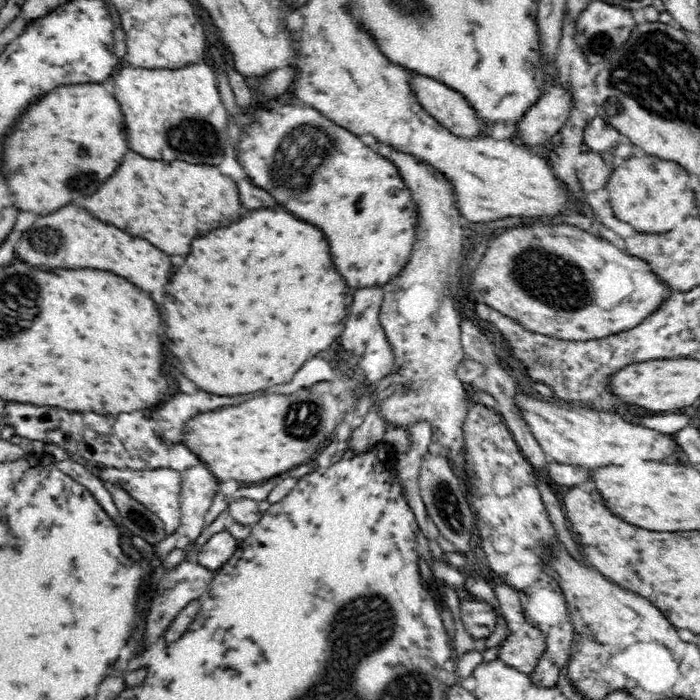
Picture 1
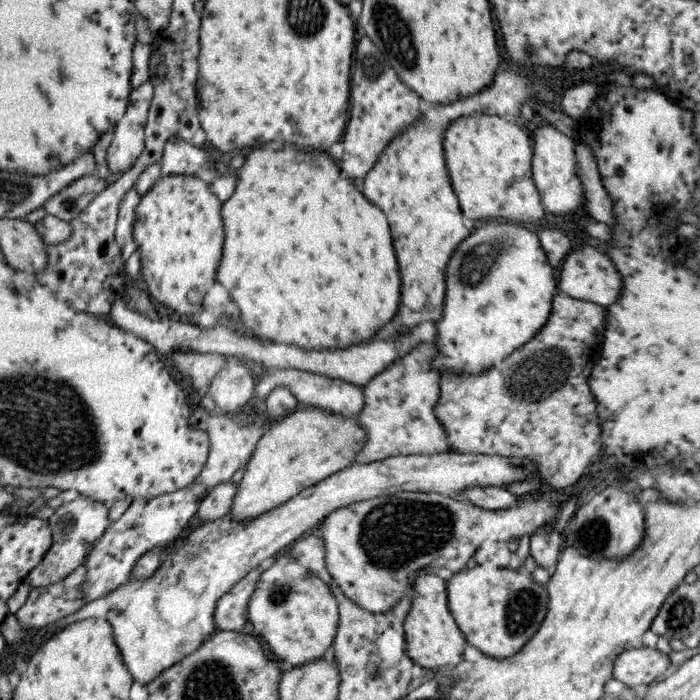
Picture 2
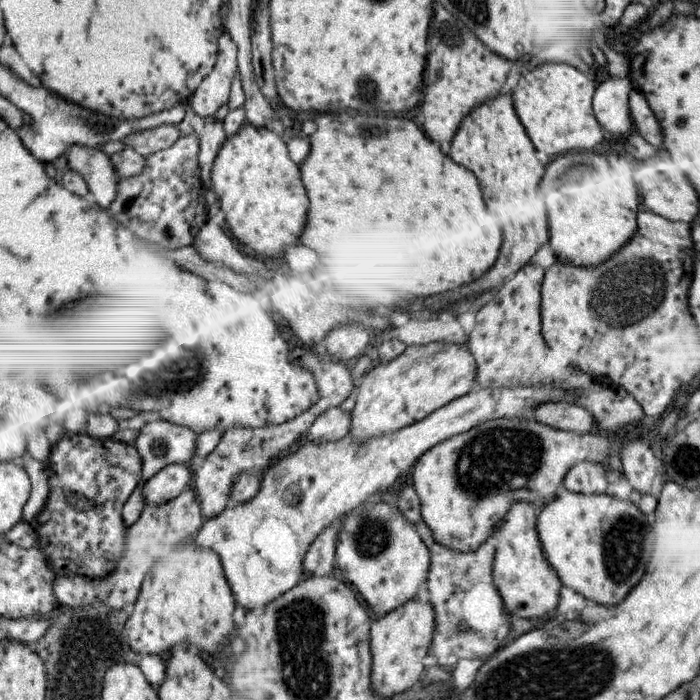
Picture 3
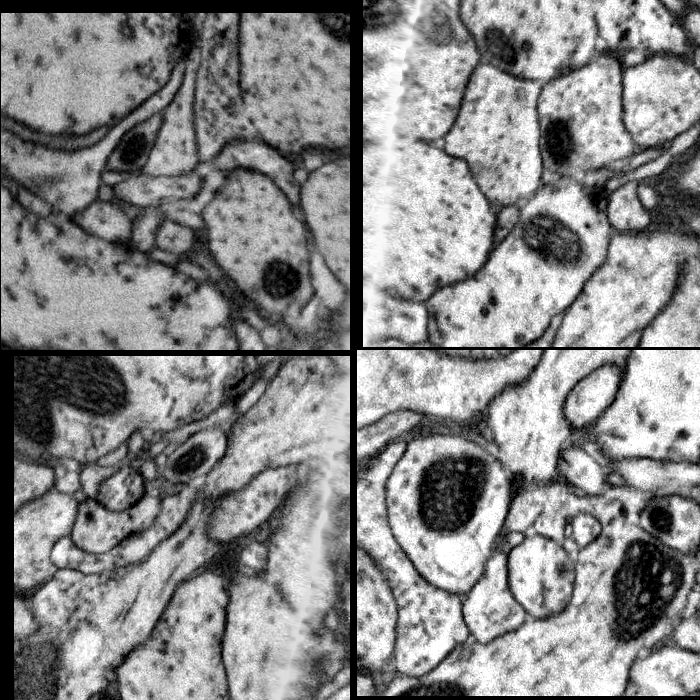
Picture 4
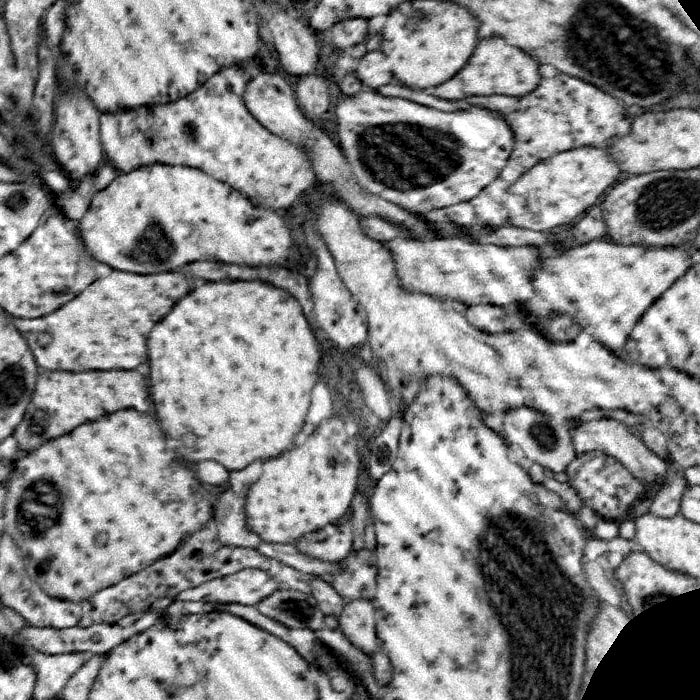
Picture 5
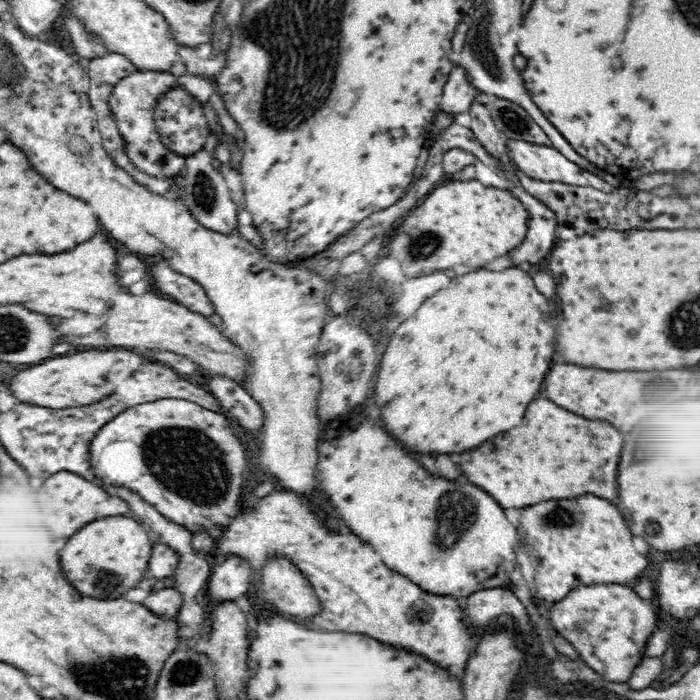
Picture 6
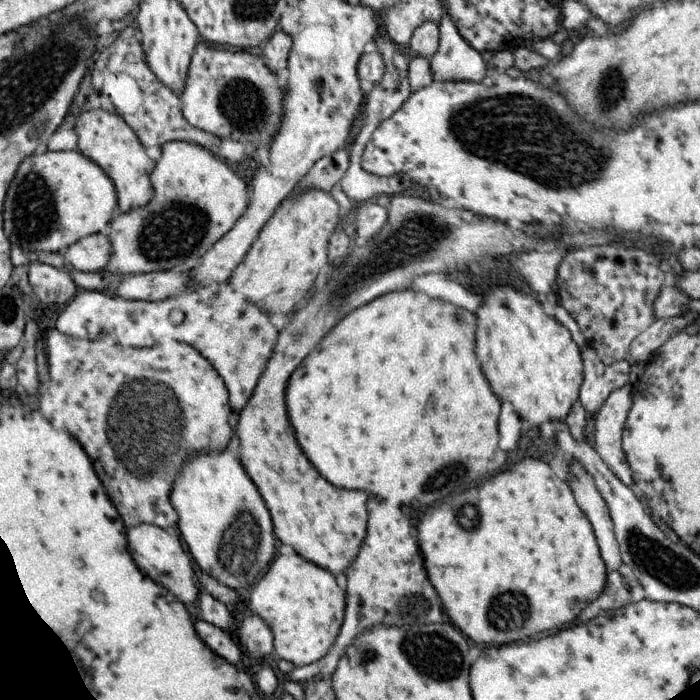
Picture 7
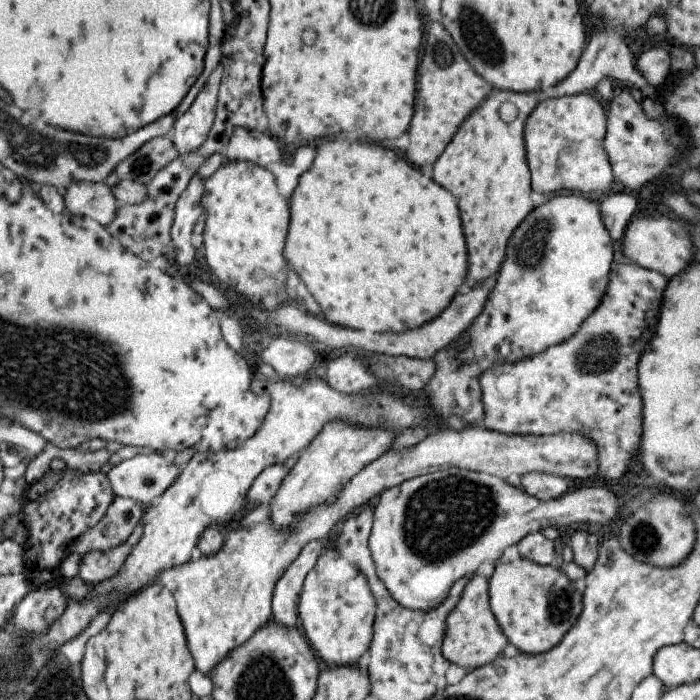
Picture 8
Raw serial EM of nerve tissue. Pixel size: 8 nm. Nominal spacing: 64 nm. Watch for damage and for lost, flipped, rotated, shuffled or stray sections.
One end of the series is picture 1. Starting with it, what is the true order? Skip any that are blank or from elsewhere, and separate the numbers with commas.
1, 4, 6, 5, 8, 2, 3, 7

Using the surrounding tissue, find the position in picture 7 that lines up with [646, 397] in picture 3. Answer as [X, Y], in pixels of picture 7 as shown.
[66, 338]

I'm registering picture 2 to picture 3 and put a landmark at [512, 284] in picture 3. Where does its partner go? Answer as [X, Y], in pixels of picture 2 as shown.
[403, 356]

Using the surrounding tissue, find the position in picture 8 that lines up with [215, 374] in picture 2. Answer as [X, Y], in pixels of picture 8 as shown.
[275, 349]

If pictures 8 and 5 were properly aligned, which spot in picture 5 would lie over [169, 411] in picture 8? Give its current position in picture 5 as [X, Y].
[480, 465]

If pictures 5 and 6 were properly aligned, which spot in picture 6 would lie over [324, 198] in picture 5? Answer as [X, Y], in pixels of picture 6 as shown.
[285, 470]

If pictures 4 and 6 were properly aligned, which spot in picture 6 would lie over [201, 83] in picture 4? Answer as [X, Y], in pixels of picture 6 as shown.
[593, 194]

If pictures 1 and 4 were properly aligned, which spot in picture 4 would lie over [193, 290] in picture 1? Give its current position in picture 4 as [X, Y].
[412, 158]

